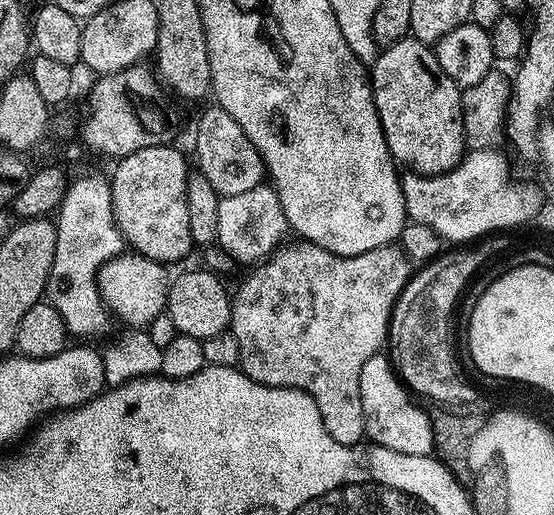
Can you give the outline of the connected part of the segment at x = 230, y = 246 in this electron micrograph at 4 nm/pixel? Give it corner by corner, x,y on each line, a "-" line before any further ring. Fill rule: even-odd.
266,184
243,194
221,197
218,206
217,245
233,257
238,264
255,265
270,256
281,245
280,238
289,233
288,219
281,208
280,199

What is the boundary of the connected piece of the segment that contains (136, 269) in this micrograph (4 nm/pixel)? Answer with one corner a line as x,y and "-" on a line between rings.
120,254
107,259
99,268
96,277
97,292
111,315
116,314
122,321
144,328
165,311
169,271
163,265
139,254

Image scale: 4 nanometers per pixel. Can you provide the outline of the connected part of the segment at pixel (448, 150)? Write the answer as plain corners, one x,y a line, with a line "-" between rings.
415,38
389,44
370,68
372,97
382,122
392,159
421,176
443,176
460,165
466,155
462,122
461,85
436,65
436,53

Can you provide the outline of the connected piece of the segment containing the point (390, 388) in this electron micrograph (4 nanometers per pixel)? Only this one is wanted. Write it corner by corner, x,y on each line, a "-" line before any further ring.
374,355
362,366
360,397
364,407
366,436
373,445
411,456
427,456
432,452
432,421
429,413
424,413
415,404
417,401
409,395
405,385
398,379
387,355

